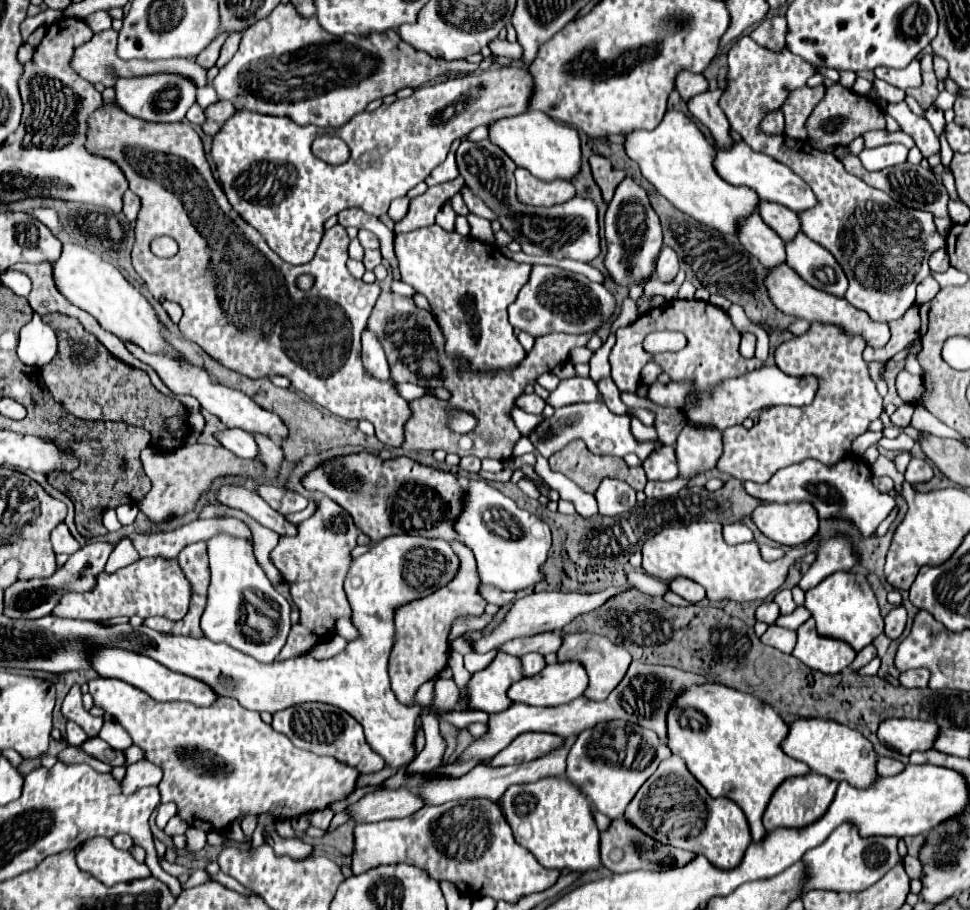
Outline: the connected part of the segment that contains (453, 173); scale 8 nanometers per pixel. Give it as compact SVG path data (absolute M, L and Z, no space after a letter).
M450 152L448 158L446 158L442 164L438 164L438 166L430 172L430 176L426 178L426 184L428 184L428 186L436 186L436 184L442 184L442 182L454 180L456 176L458 176L456 158L454 158L454 154Z

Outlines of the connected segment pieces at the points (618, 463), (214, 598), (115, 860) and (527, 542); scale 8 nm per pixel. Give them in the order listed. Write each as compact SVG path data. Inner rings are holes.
M574 440L574 442L568 444L564 450L560 450L558 454L554 454L554 456L550 458L550 468L552 468L554 472L562 472L564 476L572 478L582 490L586 490L586 492L590 492L590 494L594 494L594 492L598 490L598 484L600 484L604 478L624 480L624 482L628 482L636 492L638 492L638 490L644 490L644 486L646 486L646 482L648 482L642 466L638 466L636 470L632 470L632 468L626 466L626 462L624 462L622 458L616 458L616 456L596 456L596 454L592 454L592 452L586 448L586 444L584 444L582 440Z
M220 532L208 540L208 556L210 556L212 582L208 588L208 606L206 606L202 620L200 620L204 636L214 642L226 642L232 648L236 648L236 650L240 650L260 662L274 662L276 656L280 654L280 650L284 648L288 632L290 632L290 604L288 604L288 600L284 596L280 596L276 592L276 588L270 584L266 572L260 568L260 564L254 558L252 546L246 540L236 538L232 534L226 534L226 532ZM246 590L264 590L264 596L268 596L270 600L274 600L278 604L280 620L274 628L274 634L266 642L260 638L258 640L250 638L250 636L246 636L248 632L242 630L240 608L242 608Z
M106 838L86 840L86 844L76 850L76 860L80 870L92 874L106 886L150 876L146 864L136 862L130 852L114 848L114 844Z
M468 480L464 492L466 504L462 506L462 516L454 522L454 530L458 532L460 542L474 552L478 578L506 592L518 592L540 582L542 574L538 568L548 558L550 550L548 524L536 514L518 508L514 500L492 488L486 480Z

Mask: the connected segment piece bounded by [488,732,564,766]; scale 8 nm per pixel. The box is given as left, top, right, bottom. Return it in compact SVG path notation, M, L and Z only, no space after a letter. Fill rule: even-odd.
M528 732L518 736L506 750L502 750L498 756L494 756L488 766L508 766L508 764L520 764L524 760L536 760L544 756L546 752L552 752L564 742L564 738L556 734L542 734L542 732Z

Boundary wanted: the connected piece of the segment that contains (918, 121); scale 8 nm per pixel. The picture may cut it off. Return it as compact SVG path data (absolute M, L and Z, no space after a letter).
M898 102L898 104L888 104L886 106L886 112L900 124L900 128L910 134L916 142L916 146L922 150L922 156L928 158L932 154L936 154L940 150L940 142L938 142L938 136L934 134L932 126L928 124L926 118L920 118L916 116L908 106L906 102Z

